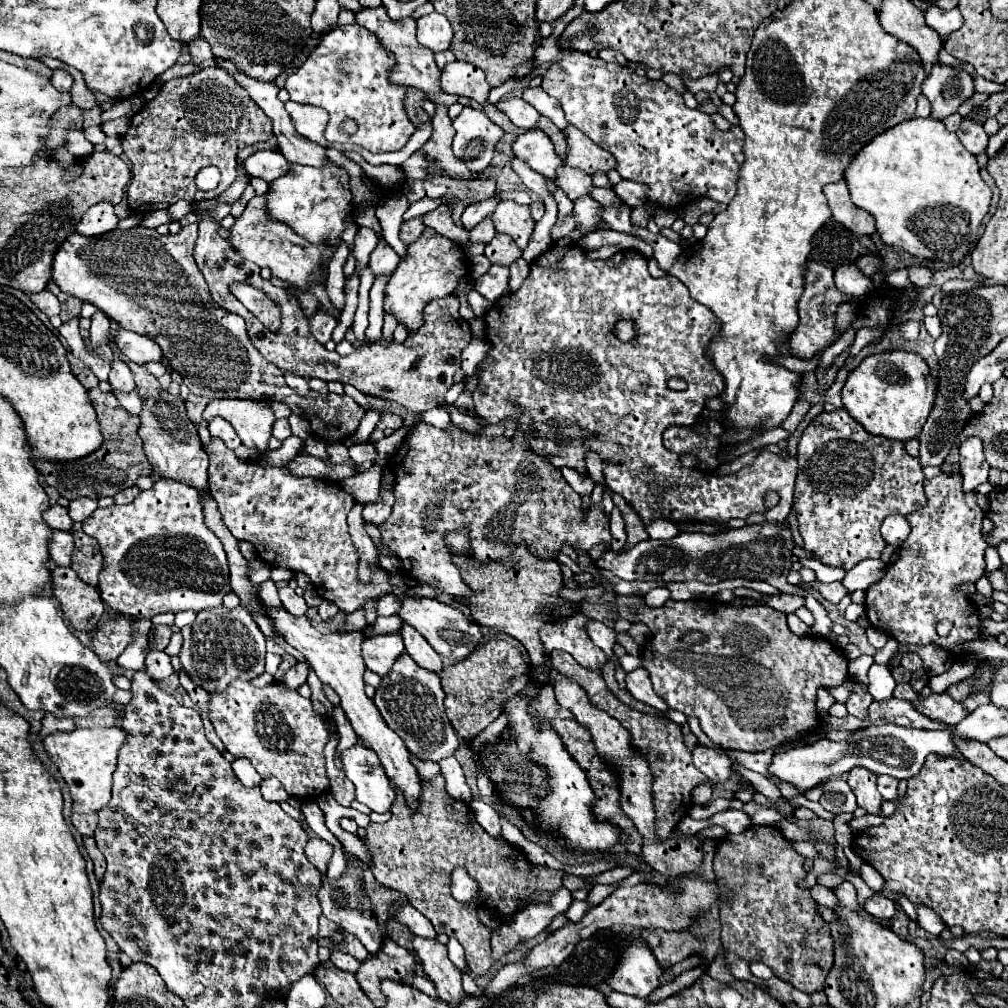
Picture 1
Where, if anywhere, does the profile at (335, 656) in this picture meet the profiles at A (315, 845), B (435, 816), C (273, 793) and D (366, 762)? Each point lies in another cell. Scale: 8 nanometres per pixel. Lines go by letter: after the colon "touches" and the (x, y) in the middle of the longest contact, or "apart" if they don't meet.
A: apart
B: touches (405, 796)
C: apart
D: touches (377, 756)

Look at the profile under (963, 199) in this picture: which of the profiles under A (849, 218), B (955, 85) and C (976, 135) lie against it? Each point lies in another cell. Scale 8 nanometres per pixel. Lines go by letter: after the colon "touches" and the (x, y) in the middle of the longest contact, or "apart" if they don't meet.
A: touches (859, 206)
B: touches (936, 118)
C: touches (963, 145)

